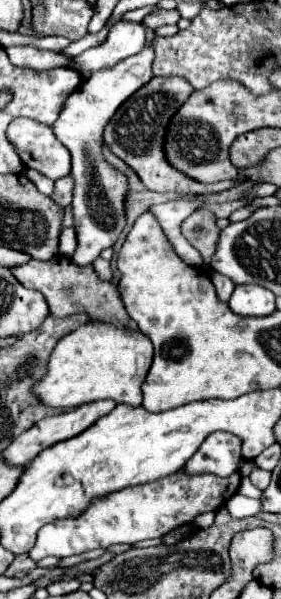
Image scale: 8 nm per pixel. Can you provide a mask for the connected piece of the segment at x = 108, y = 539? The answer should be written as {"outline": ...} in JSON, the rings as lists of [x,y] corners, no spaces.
{"outline":[[[181,469],[173,475],[167,475],[165,479],[155,479],[153,483],[113,491],[105,497],[93,499],[93,503],[81,515],[55,519],[53,523],[41,527],[37,533],[37,543],[29,551],[29,557],[33,561],[39,561],[47,555],[71,557],[97,547],[111,547],[119,543],[131,545],[143,539],[163,537],[183,525],[193,523],[193,519],[199,517],[201,513],[217,511],[219,507],[223,507],[239,491],[239,485],[241,485],[239,471],[223,479],[217,475],[189,475]]]}

